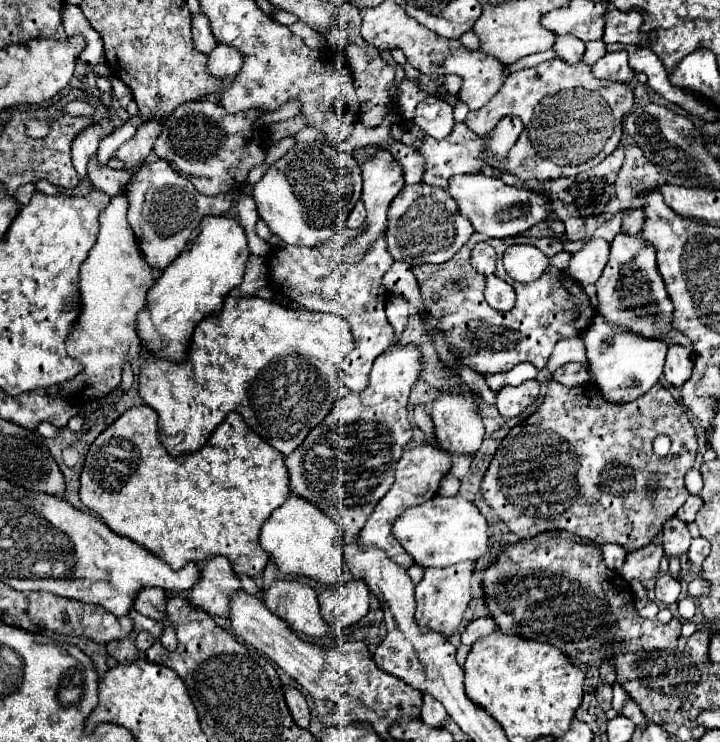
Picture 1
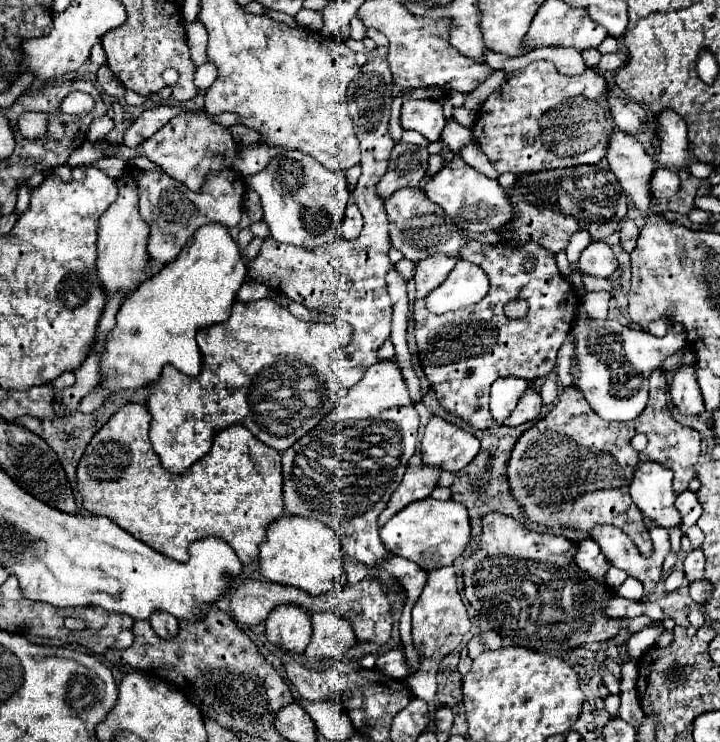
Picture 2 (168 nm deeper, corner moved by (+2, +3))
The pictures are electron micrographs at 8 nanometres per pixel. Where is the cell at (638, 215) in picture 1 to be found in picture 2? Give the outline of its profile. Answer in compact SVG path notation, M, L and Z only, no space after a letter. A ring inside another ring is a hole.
M625 219L623 225L621 225L619 235L621 235L621 247L623 247L627 253L631 253L631 251L635 249L637 237L639 237L639 229L637 229L637 225L635 225L631 219Z

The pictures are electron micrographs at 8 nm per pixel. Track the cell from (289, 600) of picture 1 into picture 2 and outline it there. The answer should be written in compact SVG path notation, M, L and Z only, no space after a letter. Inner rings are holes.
M295 605L277 607L265 621L269 643L291 653L303 653L311 637L311 617Z

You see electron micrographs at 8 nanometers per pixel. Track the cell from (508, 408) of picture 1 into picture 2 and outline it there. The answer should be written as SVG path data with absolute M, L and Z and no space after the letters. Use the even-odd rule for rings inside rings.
M529 387L529 389L525 391L525 395L519 399L519 403L517 403L517 407L515 407L515 411L513 411L513 415L505 421L505 425L517 427L517 425L521 425L521 423L527 423L527 421L537 419L539 411L541 411L541 405L543 405L543 403L541 403L539 393Z

